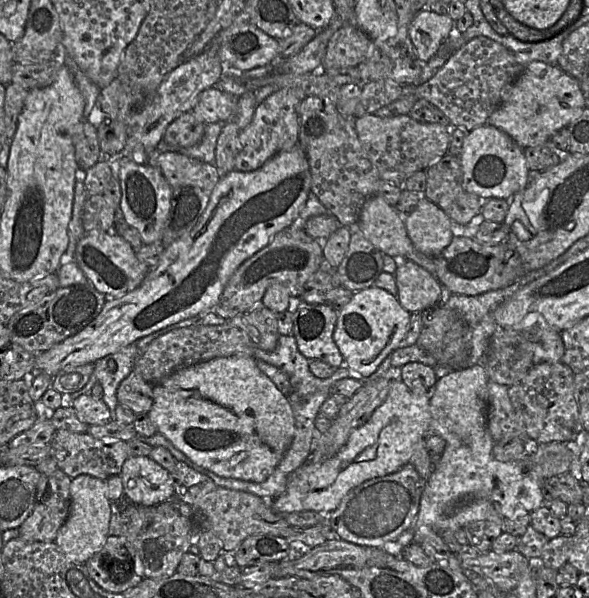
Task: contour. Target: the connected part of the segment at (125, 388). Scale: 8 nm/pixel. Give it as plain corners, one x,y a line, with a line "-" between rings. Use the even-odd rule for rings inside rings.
136,369
122,380
116,391
119,404
135,414
148,413
153,404
153,385
147,383

